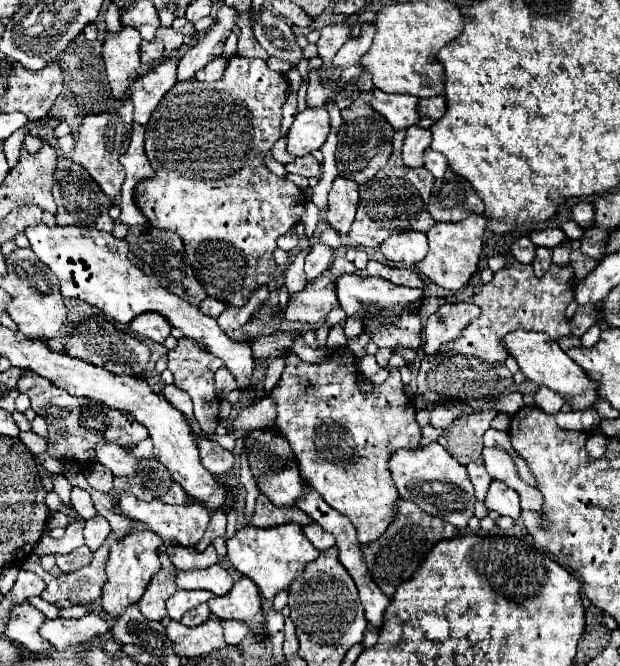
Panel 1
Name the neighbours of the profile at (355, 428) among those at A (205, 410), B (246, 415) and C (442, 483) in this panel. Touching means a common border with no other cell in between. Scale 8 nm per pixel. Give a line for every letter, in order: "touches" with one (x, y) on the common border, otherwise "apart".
A: apart
B: touches (275, 406)
C: touches (389, 470)

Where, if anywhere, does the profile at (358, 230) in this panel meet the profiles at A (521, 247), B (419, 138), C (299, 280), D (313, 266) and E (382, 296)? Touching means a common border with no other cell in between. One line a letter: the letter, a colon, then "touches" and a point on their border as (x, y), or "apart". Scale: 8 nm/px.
A: apart
B: touches (401, 154)
C: apart
D: apart
E: apart

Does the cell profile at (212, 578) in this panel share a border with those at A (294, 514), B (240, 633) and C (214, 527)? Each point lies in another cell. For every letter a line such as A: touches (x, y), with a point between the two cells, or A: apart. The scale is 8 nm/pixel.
A: apart
B: apart
C: apart

